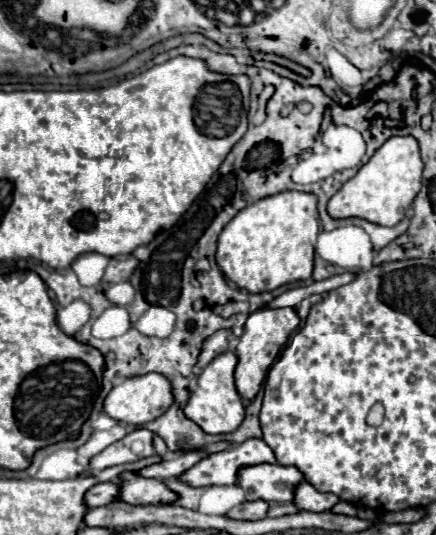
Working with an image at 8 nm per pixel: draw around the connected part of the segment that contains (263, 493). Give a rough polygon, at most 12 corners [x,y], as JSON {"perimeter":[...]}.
{"perimeter":[[294,466],[240,472],[246,500],[292,502],[304,476]]}

